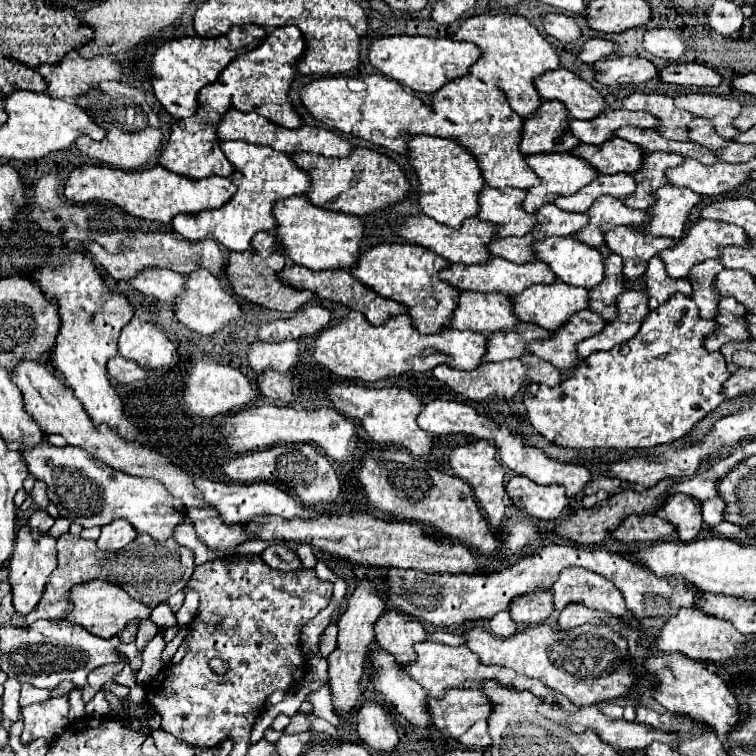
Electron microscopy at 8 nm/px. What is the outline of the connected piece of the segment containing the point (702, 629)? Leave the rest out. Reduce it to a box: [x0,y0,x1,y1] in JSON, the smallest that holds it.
[654,607,744,661]

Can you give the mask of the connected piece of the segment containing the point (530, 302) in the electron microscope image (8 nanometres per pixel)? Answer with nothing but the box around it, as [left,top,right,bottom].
[510,281,588,331]

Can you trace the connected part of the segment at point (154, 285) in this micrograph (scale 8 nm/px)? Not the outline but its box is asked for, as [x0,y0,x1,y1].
[130,269,184,303]

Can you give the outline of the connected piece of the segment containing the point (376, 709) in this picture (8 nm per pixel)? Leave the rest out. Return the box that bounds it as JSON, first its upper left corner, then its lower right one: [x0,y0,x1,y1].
[356,701,398,753]

